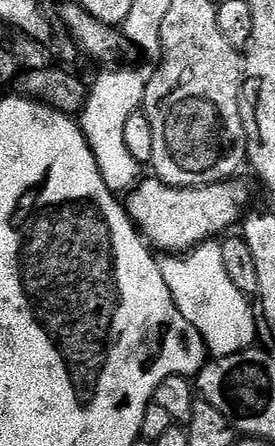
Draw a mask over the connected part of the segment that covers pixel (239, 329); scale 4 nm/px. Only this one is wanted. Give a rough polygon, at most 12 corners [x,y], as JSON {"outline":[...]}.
{"outline":[[219,243],[164,254],[162,279],[213,357],[257,343]]}

